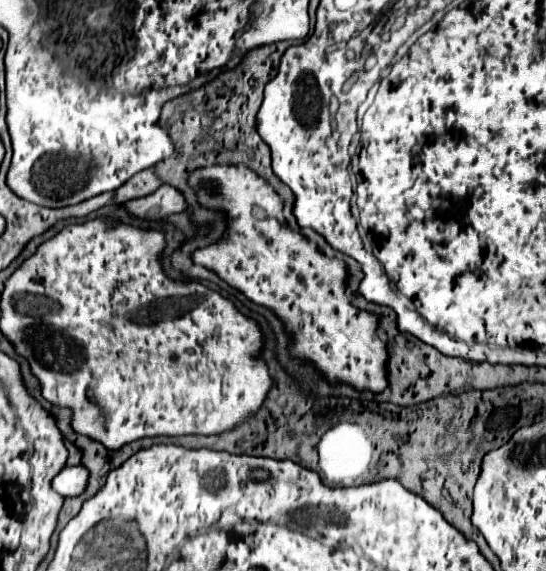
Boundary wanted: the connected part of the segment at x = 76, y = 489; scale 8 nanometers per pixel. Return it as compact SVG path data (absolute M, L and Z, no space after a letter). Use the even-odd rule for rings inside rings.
M65 466L55 478L53 478L53 490L61 494L63 498L67 496L79 496L85 490L89 472L85 466Z

